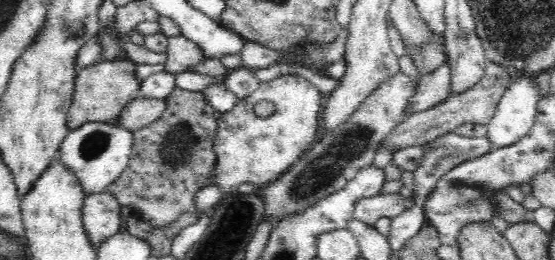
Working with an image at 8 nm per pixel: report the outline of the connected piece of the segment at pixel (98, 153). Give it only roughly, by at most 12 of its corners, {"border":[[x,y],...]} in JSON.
{"border":[[115,122],[69,130],[59,163],[85,196],[126,170],[132,132]]}

